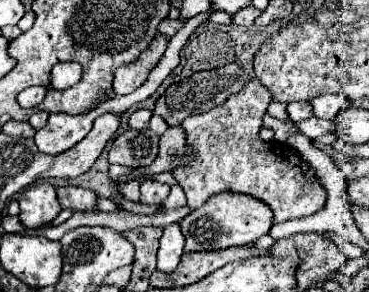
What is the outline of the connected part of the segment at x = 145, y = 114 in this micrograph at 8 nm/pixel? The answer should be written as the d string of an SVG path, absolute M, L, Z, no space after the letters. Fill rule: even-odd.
M138 109L138 111L134 111L132 115L130 115L130 119L128 119L128 125L132 127L132 129L148 129L148 123L150 123L150 117L152 117L152 111L148 111L148 109Z

